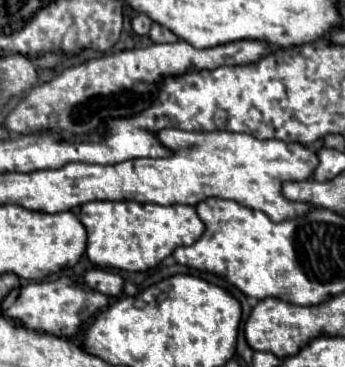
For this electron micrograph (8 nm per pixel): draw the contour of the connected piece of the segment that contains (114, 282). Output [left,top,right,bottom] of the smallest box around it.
[84,268,122,296]

